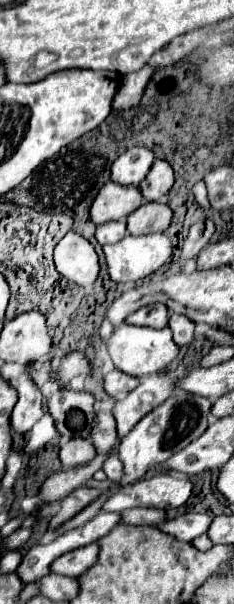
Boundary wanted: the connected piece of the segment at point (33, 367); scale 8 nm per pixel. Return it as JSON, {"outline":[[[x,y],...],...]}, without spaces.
{"outline":[[[53,356],[45,358],[45,360],[33,360],[27,364],[27,370],[31,374],[31,380],[35,382],[35,386],[43,388],[43,384],[49,380],[49,370],[51,370],[51,364],[53,364]]]}

